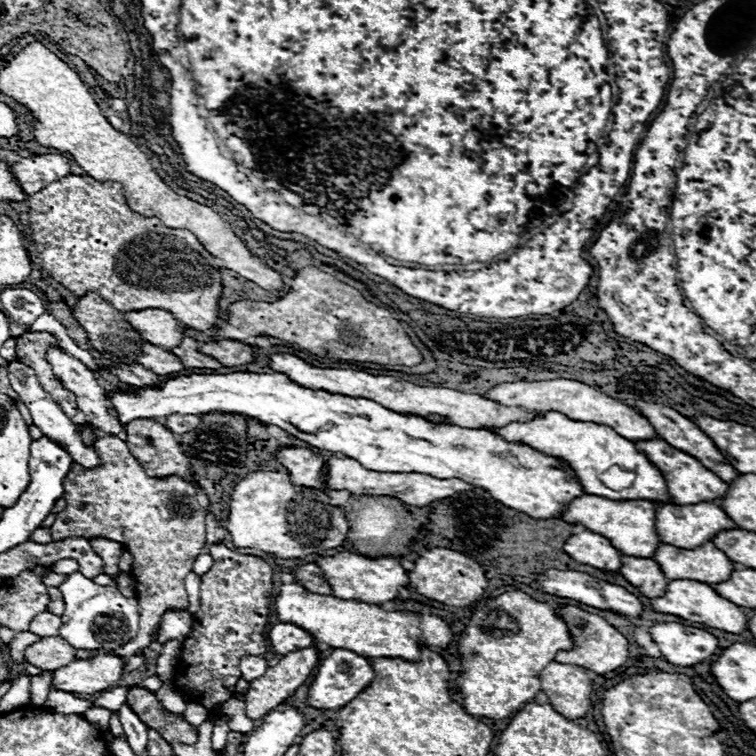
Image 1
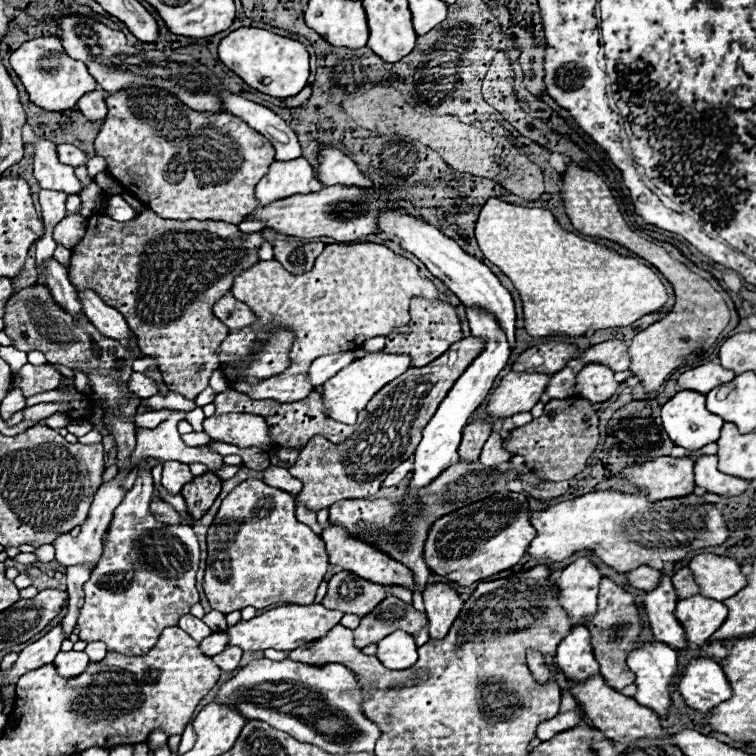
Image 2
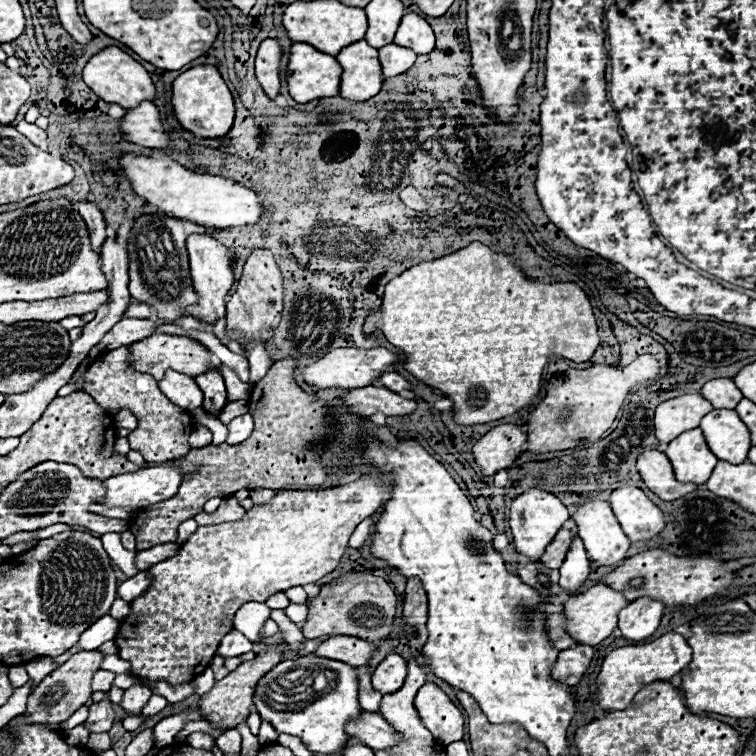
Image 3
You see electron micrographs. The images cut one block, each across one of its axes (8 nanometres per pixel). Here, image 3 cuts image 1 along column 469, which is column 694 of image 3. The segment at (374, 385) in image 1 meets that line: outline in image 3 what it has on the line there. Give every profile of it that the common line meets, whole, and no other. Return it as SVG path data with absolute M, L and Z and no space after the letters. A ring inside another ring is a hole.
M684 394L662 402L656 408L654 428L660 444L668 444L682 432L698 428L702 416L712 410L712 404L702 394Z

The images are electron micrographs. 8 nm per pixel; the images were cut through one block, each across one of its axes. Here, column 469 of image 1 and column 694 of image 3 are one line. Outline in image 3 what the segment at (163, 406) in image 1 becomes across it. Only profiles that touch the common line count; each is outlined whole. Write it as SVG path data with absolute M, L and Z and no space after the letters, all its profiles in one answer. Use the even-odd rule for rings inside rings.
M700 428L682 432L678 438L674 438L666 446L666 456L674 466L676 478L680 482L694 484L704 484L718 462L718 458L706 446Z

